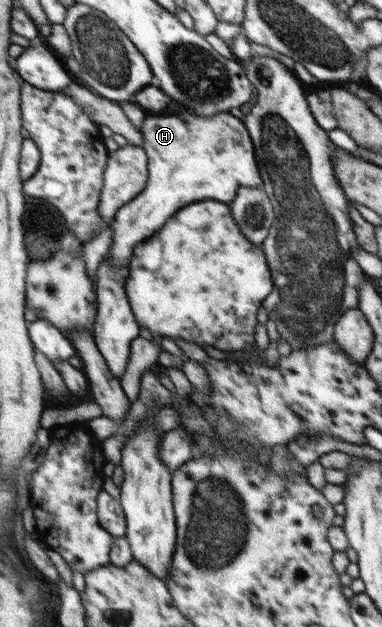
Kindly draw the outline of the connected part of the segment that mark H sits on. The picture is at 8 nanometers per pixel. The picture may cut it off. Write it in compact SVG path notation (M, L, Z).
M147 112L143 122L143 143L141 147L147 154L148 178L144 190L119 208L114 215L114 221L109 225L113 230L113 243L108 257L111 265L128 270L133 248L143 240L150 238L159 231L164 223L176 210L190 202L214 200L231 203L241 186L248 188L263 188L263 177L259 171L253 140L247 131L245 123L234 117L230 112L217 112L214 116L198 116L188 112L166 116Z

